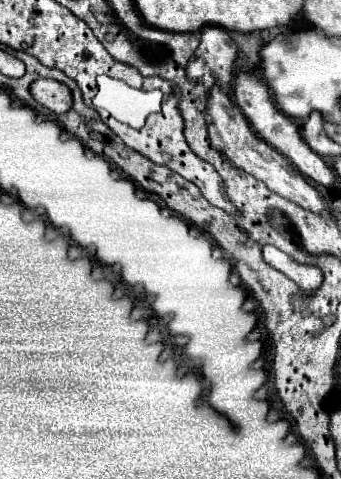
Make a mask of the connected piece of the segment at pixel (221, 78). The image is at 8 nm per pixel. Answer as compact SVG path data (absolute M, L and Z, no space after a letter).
M204 28L200 32L200 46L192 60L188 60L188 76L192 80L202 80L206 88L212 84L228 84L234 76L234 60L238 48L224 28Z

